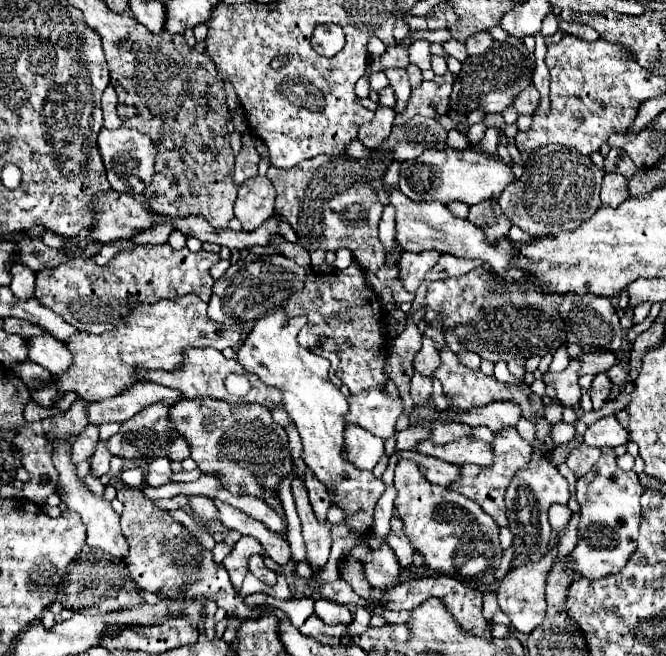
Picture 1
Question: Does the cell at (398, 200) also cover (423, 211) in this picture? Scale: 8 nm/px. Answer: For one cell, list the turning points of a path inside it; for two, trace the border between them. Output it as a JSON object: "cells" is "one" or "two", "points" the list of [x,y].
{"cells":"one","points":[[410,207]]}

